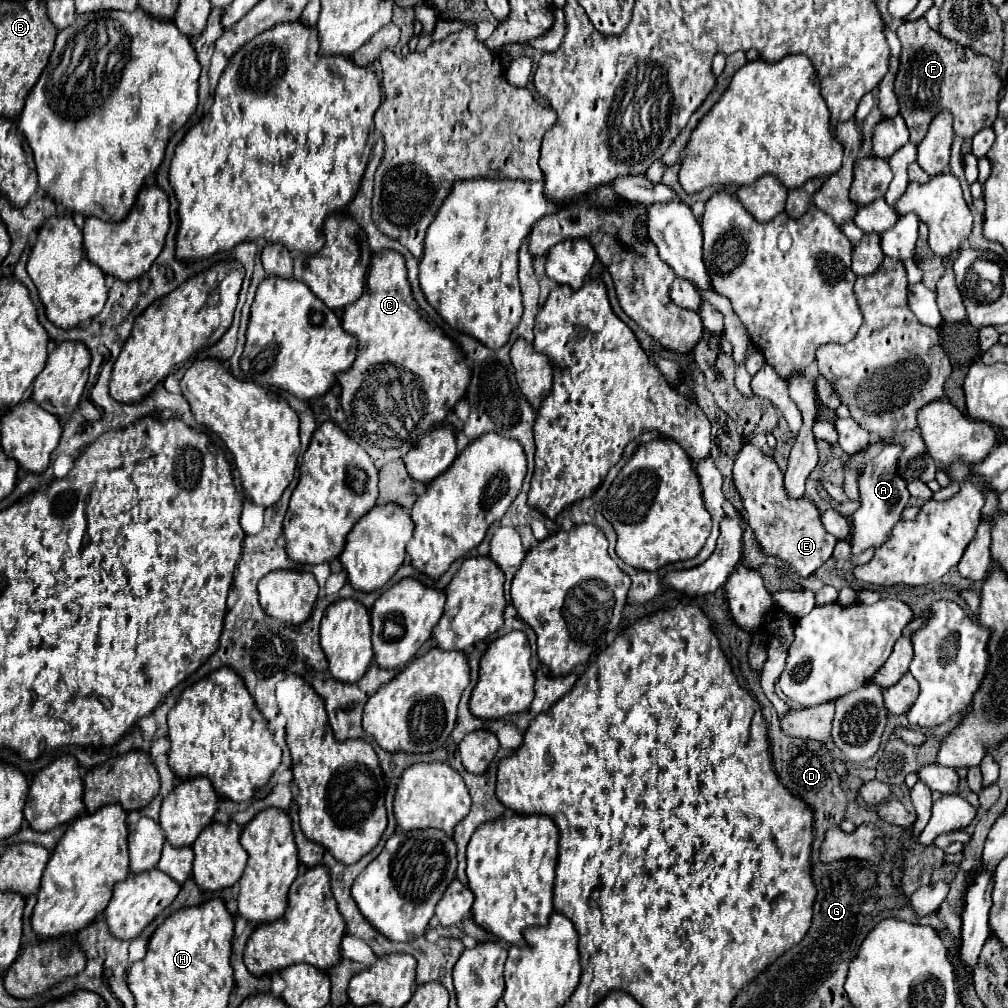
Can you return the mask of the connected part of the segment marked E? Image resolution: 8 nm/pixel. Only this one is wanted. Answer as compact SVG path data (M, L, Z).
M745 442L733 466L733 480L743 498L747 524L753 528L765 554L789 562L789 566L795 568L803 578L813 574L831 558L837 540L825 530L817 504L797 502L785 492L783 472L777 468L771 456L765 456L751 442Z

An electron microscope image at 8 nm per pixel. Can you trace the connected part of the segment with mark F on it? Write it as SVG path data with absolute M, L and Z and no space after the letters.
M925 16L903 22L897 36L903 52L895 80L895 94L913 144L919 144L925 138L927 126L939 110L949 110L953 114L953 128L961 138L971 138L975 132L995 122L999 92L1003 86L997 62L975 54L967 46L943 38L929 26Z

